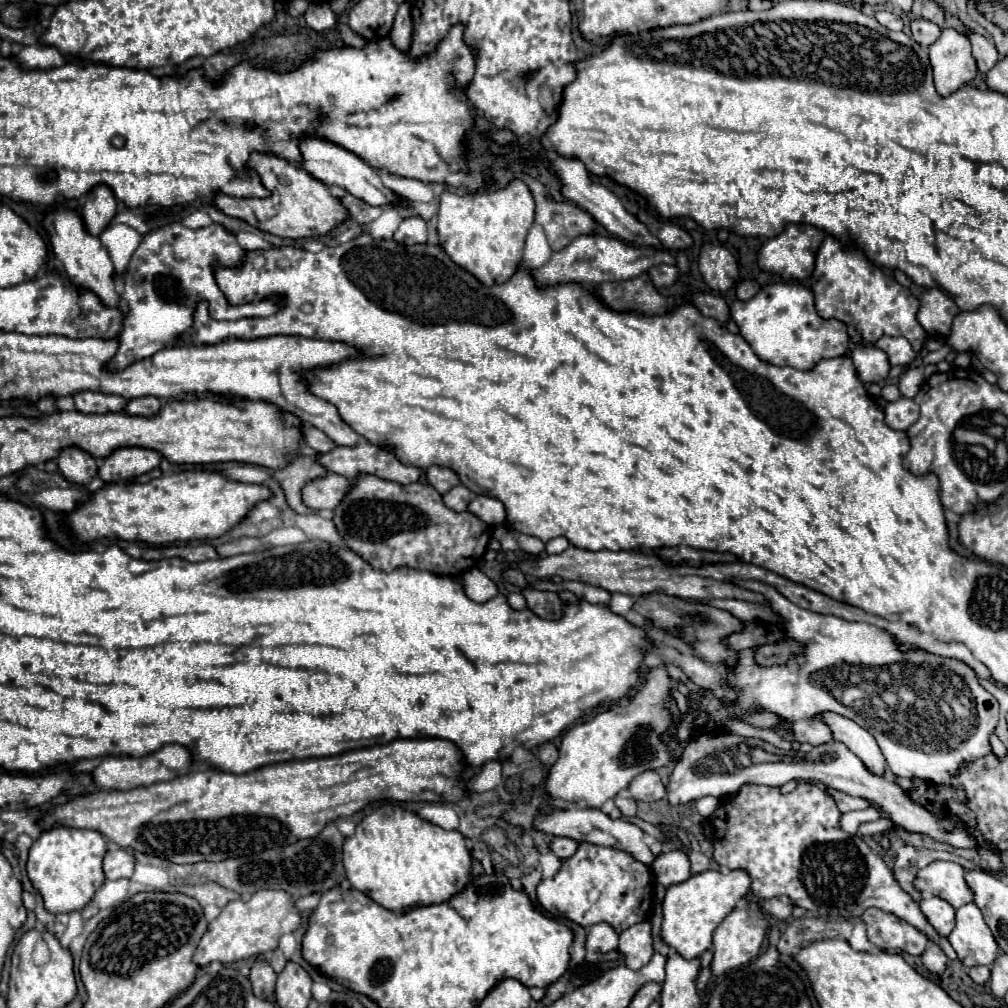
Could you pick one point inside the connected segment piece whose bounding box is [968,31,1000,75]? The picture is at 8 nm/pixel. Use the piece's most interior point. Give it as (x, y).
(986, 55)

